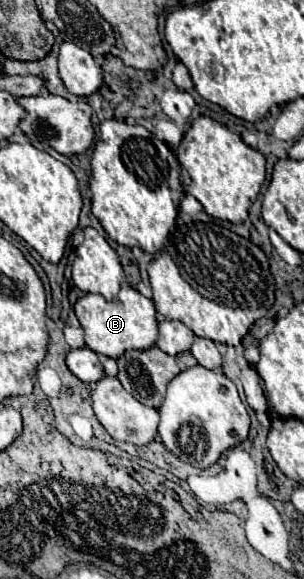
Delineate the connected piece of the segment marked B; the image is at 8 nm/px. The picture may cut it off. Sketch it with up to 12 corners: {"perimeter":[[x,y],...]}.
{"perimeter":[[123,285],[115,301],[85,295],[85,345],[111,359],[157,339],[151,299]]}

